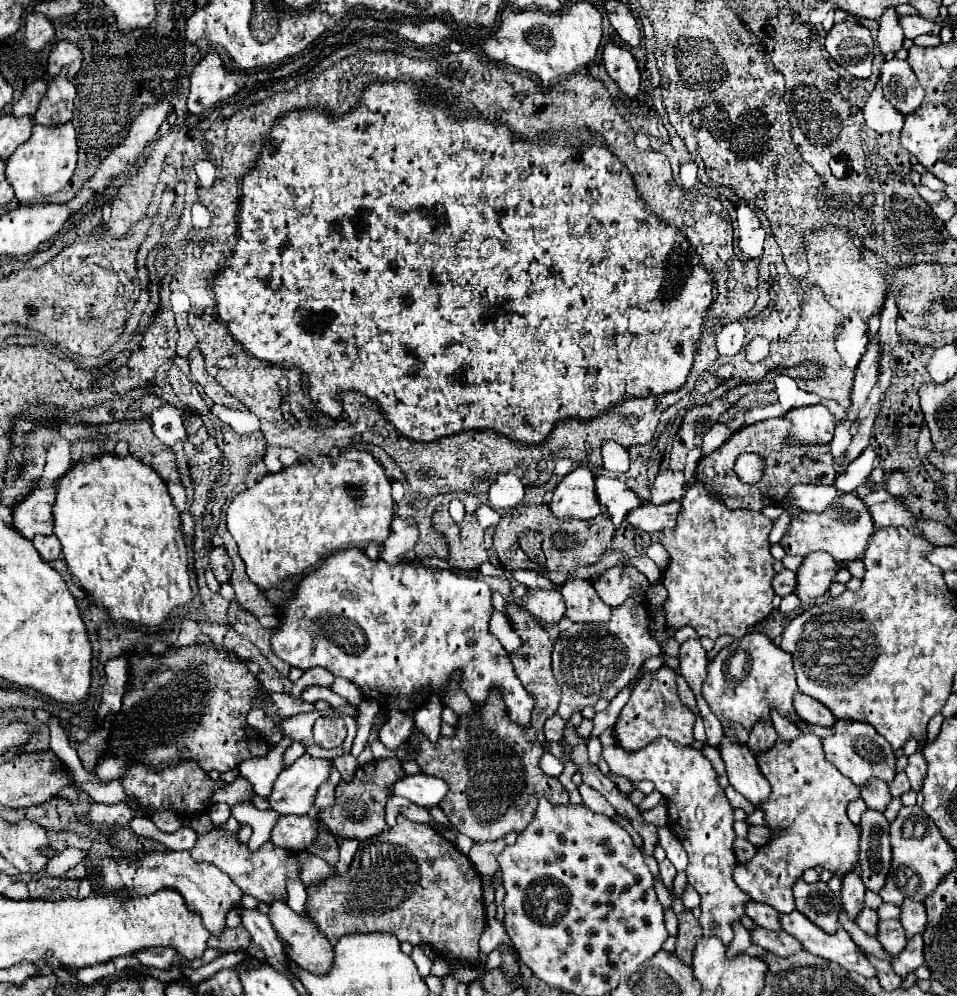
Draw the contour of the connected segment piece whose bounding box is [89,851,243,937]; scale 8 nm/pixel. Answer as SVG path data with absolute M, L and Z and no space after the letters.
M165 851L165 853L145 853L145 857L141 859L113 859L113 857L107 857L107 859L99 859L97 869L91 869L89 871L89 879L97 885L97 889L101 891L117 891L121 893L123 897L137 897L137 895L151 895L159 889L175 889L177 893L181 893L181 897L185 899L185 905L187 909L191 911L197 911L201 917L203 917L203 925L211 931L211 935L219 937L219 933L225 929L225 915L227 911L235 905L235 901L241 901L241 891L237 889L237 885L221 871L217 869L215 865L211 863L197 863L191 859L189 851Z

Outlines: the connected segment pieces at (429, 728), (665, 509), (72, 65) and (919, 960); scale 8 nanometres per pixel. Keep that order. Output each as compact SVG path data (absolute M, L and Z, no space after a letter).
M431 695L423 705L415 711L415 727L423 731L423 735L431 741L437 741L439 737L439 725L441 725L441 709L443 703L437 695Z
M669 501L663 505L641 505L627 515L627 521L643 531L665 531L675 529L677 515L681 513L681 501Z
M59 41L51 55L49 55L49 69L47 73L51 77L57 77L61 73L63 67L69 67L69 73L67 77L75 77L81 69L81 63L83 63L83 51L77 47L77 43L71 43L71 41Z
M913 935L905 949L893 957L893 971L901 977L905 977L909 971L915 971L919 965L923 965L923 939L921 935Z

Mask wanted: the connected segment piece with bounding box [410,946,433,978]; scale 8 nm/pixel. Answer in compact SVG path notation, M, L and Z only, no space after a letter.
M414 946L410 956L413 959L419 974L423 978L427 977L427 975L430 974L433 962L425 956L419 946Z

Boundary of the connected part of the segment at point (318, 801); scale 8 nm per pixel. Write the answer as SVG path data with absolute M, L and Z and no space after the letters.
M333 767L329 779L327 779L327 781L319 787L319 791L317 791L317 797L315 797L315 811L325 809L325 807L331 807L331 805L335 803L335 787L337 787L339 781L341 781L341 775L339 775L337 767Z

